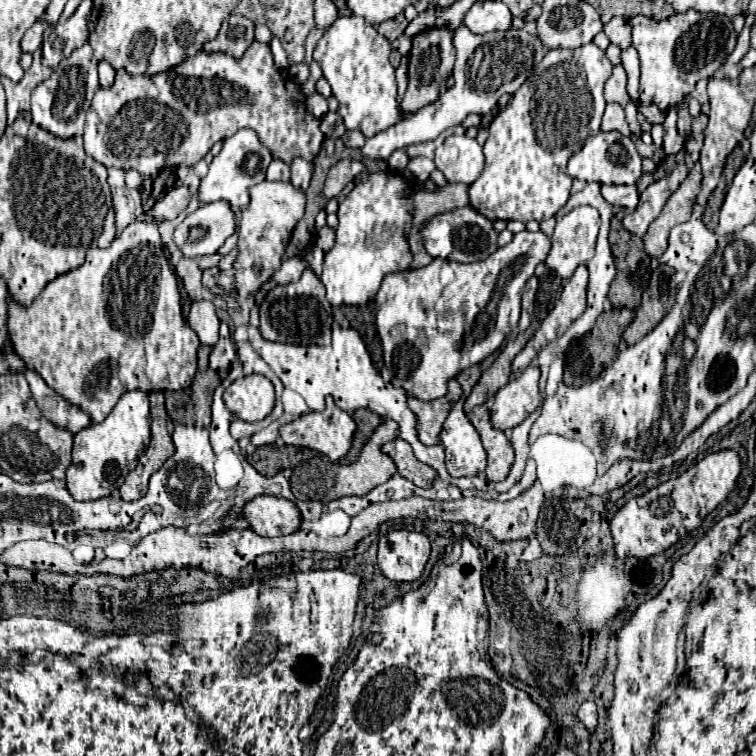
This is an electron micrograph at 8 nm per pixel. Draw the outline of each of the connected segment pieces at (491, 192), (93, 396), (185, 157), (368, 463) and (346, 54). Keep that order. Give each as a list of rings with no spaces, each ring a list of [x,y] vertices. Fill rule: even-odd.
[[[594,42],[584,44],[576,50],[556,48],[550,50],[544,60],[538,64],[538,68],[532,72],[532,76],[516,90],[508,106],[492,120],[488,132],[488,140],[484,144],[484,156],[486,156],[486,168],[480,174],[476,182],[468,188],[470,194],[470,206],[484,214],[488,220],[548,220],[556,216],[560,208],[570,198],[572,178],[566,174],[566,162],[572,154],[576,154],[586,138],[594,132],[594,136],[600,132],[600,120],[604,114],[604,82],[610,76],[612,64],[606,58],[604,50],[600,50]]]
[[[186,186],[172,188],[162,200],[158,200],[146,212],[148,216],[146,222],[128,224],[124,232],[118,234],[112,246],[106,250],[90,248],[86,254],[86,262],[80,268],[60,274],[56,280],[48,282],[46,288],[40,292],[40,296],[28,308],[20,308],[18,304],[8,306],[8,334],[14,352],[18,352],[26,362],[26,366],[30,370],[36,370],[56,394],[60,394],[66,402],[86,412],[92,422],[102,422],[112,412],[120,396],[128,390],[136,390],[136,388],[144,392],[184,390],[190,386],[194,378],[196,350],[200,346],[200,340],[198,334],[182,316],[176,274],[172,272],[164,256],[164,248],[158,234],[160,222],[174,220],[180,212],[186,210],[188,202],[190,202],[190,190]],[[118,270],[124,270],[124,328],[120,324],[122,322],[122,278]]]
[[[252,42],[242,60],[234,60],[222,52],[206,54],[200,50],[184,64],[156,76],[130,76],[126,70],[118,70],[110,88],[98,88],[86,114],[84,150],[90,158],[104,164],[106,168],[134,168],[144,178],[156,178],[164,168],[176,168],[182,164],[194,166],[218,140],[224,140],[242,128],[254,130],[260,142],[268,146],[272,156],[284,160],[288,166],[294,158],[312,162],[324,142],[320,118],[314,118],[308,112],[306,96],[302,94],[300,84],[288,76],[286,80],[286,76],[274,68],[270,46],[260,42]]]
[[[386,420],[374,430],[372,438],[366,442],[360,458],[354,464],[341,465],[319,456],[310,458],[308,462],[302,462],[300,466],[294,468],[292,478],[290,478],[294,496],[298,500],[318,500],[322,504],[328,504],[330,500],[338,500],[338,498],[344,498],[344,496],[364,496],[364,494],[368,494],[378,484],[384,484],[386,480],[390,480],[392,474],[396,472],[394,460],[388,454],[382,452],[382,444],[386,444],[390,440],[396,440],[396,438],[398,438],[398,424],[392,422],[392,420]]]
[[[338,16],[332,26],[326,28],[324,36],[318,40],[314,48],[314,60],[320,64],[324,78],[332,86],[332,94],[338,98],[340,108],[338,114],[344,118],[348,130],[360,130],[366,138],[394,126],[400,122],[400,112],[396,104],[396,74],[392,64],[388,62],[390,56],[390,42],[376,32],[374,26],[366,24],[362,16]]]

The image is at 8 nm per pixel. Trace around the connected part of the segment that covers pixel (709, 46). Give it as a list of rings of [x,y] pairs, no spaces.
[[[688,10],[662,22],[646,16],[634,16],[630,22],[632,44],[640,54],[642,68],[640,102],[644,106],[656,104],[660,112],[666,112],[670,106],[680,104],[682,98],[690,94],[702,78],[710,78],[736,46],[732,20],[716,14],[710,14],[708,20],[704,14]]]

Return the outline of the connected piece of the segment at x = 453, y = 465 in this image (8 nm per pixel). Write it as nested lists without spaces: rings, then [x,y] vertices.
[[[458,400],[440,432],[446,468],[452,476],[478,476],[486,468],[486,450]]]

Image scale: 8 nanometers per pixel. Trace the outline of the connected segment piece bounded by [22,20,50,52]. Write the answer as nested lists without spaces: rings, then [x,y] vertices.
[[[36,20],[36,22],[30,26],[30,30],[24,34],[24,38],[22,38],[22,50],[24,50],[24,52],[34,52],[34,50],[38,50],[40,44],[42,44],[42,34],[44,34],[44,30],[46,30],[48,26],[50,26],[50,24],[44,22],[44,20]]]

